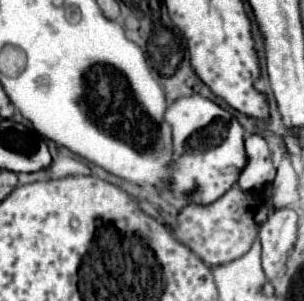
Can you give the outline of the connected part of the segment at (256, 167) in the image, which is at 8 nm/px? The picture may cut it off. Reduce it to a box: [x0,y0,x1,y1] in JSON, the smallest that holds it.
[238,135,276,191]

